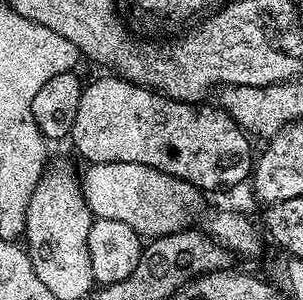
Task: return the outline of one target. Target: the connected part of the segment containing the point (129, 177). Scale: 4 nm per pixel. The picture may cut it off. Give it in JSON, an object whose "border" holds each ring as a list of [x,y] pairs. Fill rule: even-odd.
{"border":[[[91,163],[84,168],[85,176],[80,176],[81,192],[85,195],[87,205],[98,219],[107,221],[123,221],[131,225],[137,234],[142,237],[156,237],[170,235],[176,231],[184,231],[190,226],[193,214],[203,198],[202,192],[195,185],[191,185],[187,179],[176,179],[174,175],[168,175],[158,167],[147,165],[135,165],[134,163]]]}

